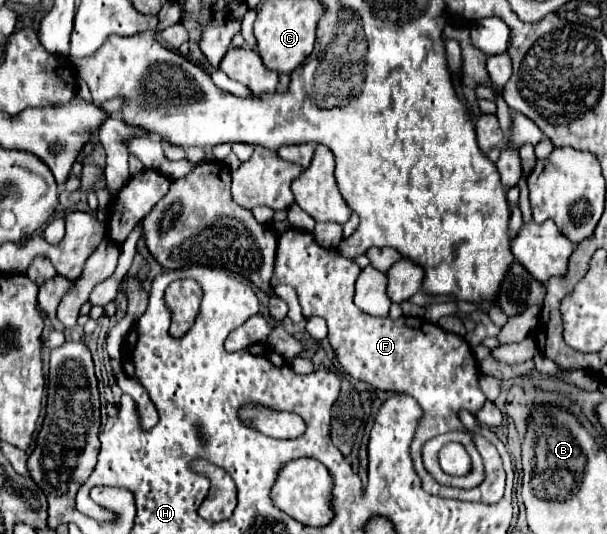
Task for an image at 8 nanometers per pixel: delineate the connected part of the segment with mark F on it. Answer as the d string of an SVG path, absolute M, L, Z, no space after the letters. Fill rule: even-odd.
M288 229L278 239L276 267L274 267L272 281L288 283L296 289L302 315L306 319L310 317L326 319L330 345L334 347L336 357L348 375L372 385L374 389L412 395L420 403L420 407L426 411L426 421L422 421L422 427L418 427L418 435L410 449L412 449L416 471L422 479L422 487L428 493L438 497L452 497L458 501L498 503L504 495L506 475L504 475L502 459L496 447L486 439L476 439L476 447L486 463L484 465L486 479L476 489L466 491L466 489L440 485L434 481L434 477L424 469L420 461L422 447L426 441L430 441L436 435L452 431L452 425L462 425L456 415L460 409L468 409L470 413L476 413L486 401L486 395L482 393L478 383L480 371L478 371L478 363L472 355L470 345L462 337L448 333L426 319L404 317L404 319L392 321L384 317L366 315L362 309L354 305L354 283L360 271L362 269L352 259L338 255L336 249L320 247L314 241L312 233L300 231L300 229Z

